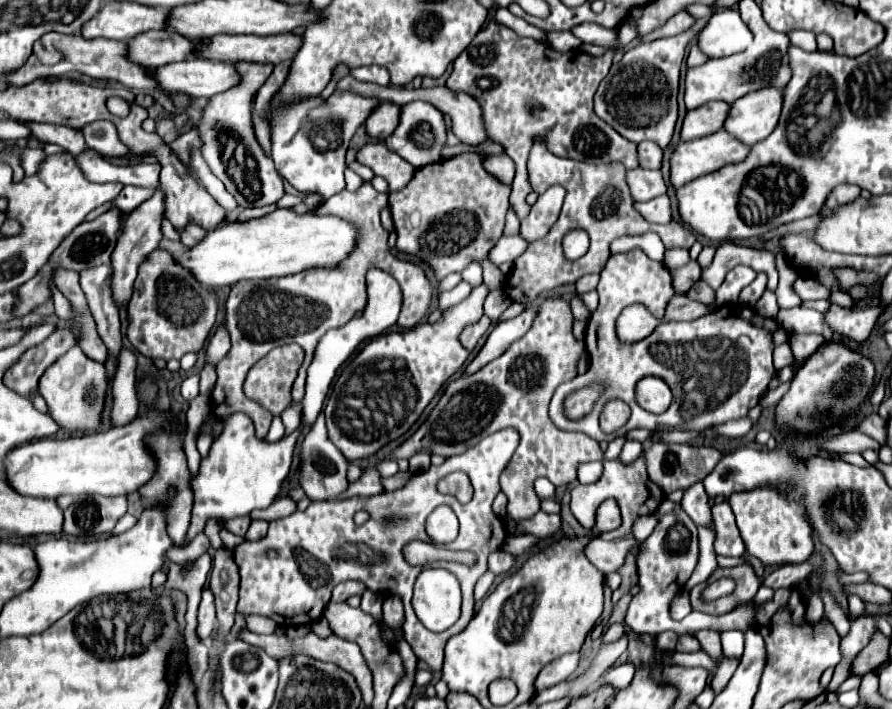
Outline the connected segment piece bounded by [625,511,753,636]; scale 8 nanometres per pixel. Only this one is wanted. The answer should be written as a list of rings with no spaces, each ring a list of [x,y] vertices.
[[[683,513],[675,515],[665,515],[655,531],[639,545],[637,551],[637,573],[639,573],[639,593],[633,595],[627,615],[625,615],[625,625],[635,631],[635,633],[649,633],[649,635],[661,635],[663,631],[674,631],[679,636],[687,633],[695,633],[708,629],[713,631],[727,631],[727,629],[739,629],[747,631],[753,625],[753,609],[751,607],[737,607],[721,617],[713,617],[707,613],[693,611],[687,615],[683,621],[674,621],[669,617],[669,605],[673,597],[683,589],[687,579],[691,577],[695,565],[699,561],[699,541],[697,541],[697,527],[695,523]]]

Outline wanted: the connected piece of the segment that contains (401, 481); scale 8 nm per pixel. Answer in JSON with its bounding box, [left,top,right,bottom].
[382,471,413,491]

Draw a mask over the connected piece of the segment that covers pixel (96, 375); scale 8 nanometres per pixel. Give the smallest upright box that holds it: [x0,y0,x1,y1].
[39,347,111,433]

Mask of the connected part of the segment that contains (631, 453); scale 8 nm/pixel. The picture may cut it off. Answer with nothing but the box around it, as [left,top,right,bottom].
[619,441,643,465]

